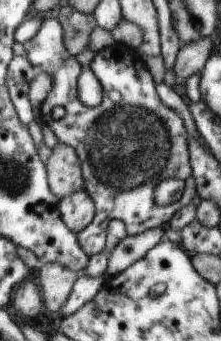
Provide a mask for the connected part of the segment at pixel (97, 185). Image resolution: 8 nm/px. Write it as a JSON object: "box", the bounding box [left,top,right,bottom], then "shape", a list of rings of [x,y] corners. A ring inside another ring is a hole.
{"box":[25,19,197,257],"shape":[[[44,19],[39,31],[25,46],[28,62],[37,67],[39,71],[47,74],[52,81],[52,90],[41,104],[41,122],[53,131],[59,139],[59,143],[73,148],[79,157],[80,166],[83,169],[84,189],[88,196],[95,202],[97,210],[92,224],[84,231],[76,234],[80,245],[89,257],[100,254],[106,248],[106,237],[109,222],[119,220],[125,224],[128,236],[141,235],[153,228],[170,228],[173,220],[185,212],[185,206],[193,204],[197,200],[197,182],[192,176],[192,165],[188,150],[188,136],[185,124],[175,113],[161,101],[153,78],[135,49],[125,47],[120,43],[99,51],[91,62],[91,71],[101,84],[103,95],[102,102],[97,107],[87,107],[78,98],[78,78],[81,75],[81,64],[68,52],[64,38],[64,28],[57,19]],[[60,106],[65,110],[65,116],[61,120],[53,118],[53,109]],[[169,178],[183,180],[186,185],[181,200],[166,206],[155,203],[155,188]]]}

